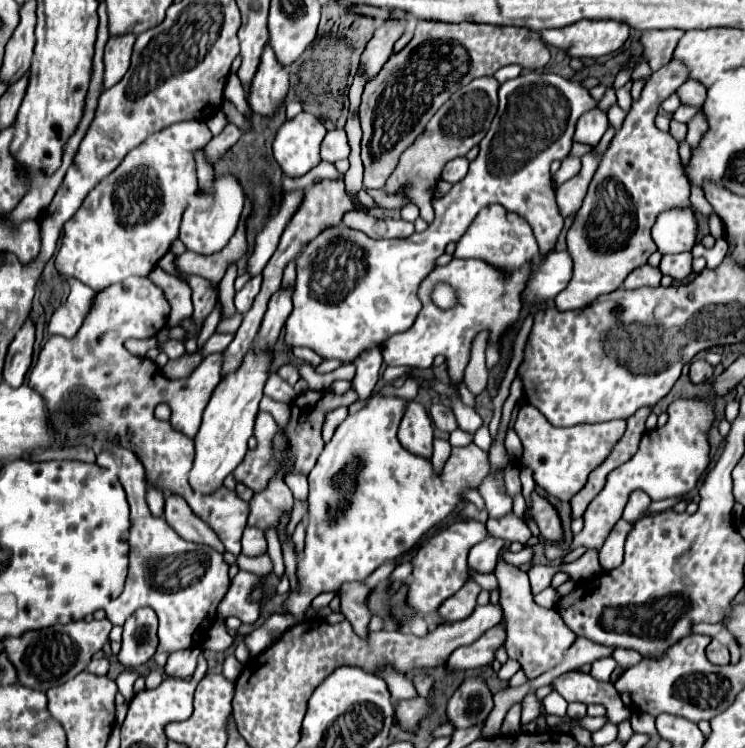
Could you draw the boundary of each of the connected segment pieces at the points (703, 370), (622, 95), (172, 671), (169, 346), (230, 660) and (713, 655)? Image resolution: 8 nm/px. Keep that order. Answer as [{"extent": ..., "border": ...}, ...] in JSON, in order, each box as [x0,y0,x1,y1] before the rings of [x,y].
[{"extent":[689,359,713,383],"border":[[[699,359],[699,361],[693,361],[693,363],[691,363],[689,379],[691,379],[693,383],[703,383],[703,381],[707,381],[707,379],[711,379],[711,377],[713,377],[713,367],[711,367],[707,361]]]},{"extent":[617,83,633,111],"border":[[[627,83],[627,85],[623,85],[623,87],[617,89],[617,105],[623,111],[629,111],[629,107],[631,107],[631,85],[633,83]]]},{"extent":[165,647,199,677],"border":[[[191,647],[191,649],[181,649],[179,653],[171,653],[165,665],[165,673],[169,677],[193,677],[195,667],[197,667],[197,655],[199,649]]]},{"extent":[161,341,185,359],"border":[[[165,341],[161,351],[165,351],[169,355],[169,359],[179,359],[179,357],[183,357],[185,347],[183,347],[181,341]]]},{"extent":[223,655,241,681],"border":[[[229,655],[227,659],[225,659],[225,663],[223,663],[223,675],[229,679],[229,681],[235,681],[237,677],[239,677],[239,673],[241,673],[241,663],[235,659],[235,655]]]},{"extent":[707,639,729,665],"border":[[[713,639],[707,647],[707,659],[713,665],[727,665],[729,663],[729,649],[723,643],[719,643],[717,639]]]}]

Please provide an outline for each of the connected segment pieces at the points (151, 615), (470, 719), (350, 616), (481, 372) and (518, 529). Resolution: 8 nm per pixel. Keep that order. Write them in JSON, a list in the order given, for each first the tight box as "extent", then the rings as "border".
[{"extent":[119,609,157,667],"border":[[[137,609],[123,625],[123,645],[119,661],[127,667],[147,663],[157,649],[157,615],[153,609]]]},{"extent":[447,677,493,729],"border":[[[481,677],[465,679],[447,703],[447,721],[455,729],[467,729],[487,719],[493,709],[491,691]]]},{"extent":[341,583,371,637],"border":[[[361,583],[341,585],[341,613],[359,637],[367,637],[369,633],[367,625],[371,621],[371,611],[367,609],[367,593],[369,589]]]},{"extent":[464,332,489,396],"border":[[[480,332],[472,343],[470,361],[464,372],[464,382],[468,389],[477,396],[487,386],[488,371],[486,368],[485,350],[489,333]]]},{"extent":[487,511,531,543],"border":[[[513,511],[499,519],[487,519],[487,531],[491,537],[503,539],[507,543],[513,543],[513,541],[525,543],[531,537],[529,527],[523,521],[519,521],[519,517]]]}]

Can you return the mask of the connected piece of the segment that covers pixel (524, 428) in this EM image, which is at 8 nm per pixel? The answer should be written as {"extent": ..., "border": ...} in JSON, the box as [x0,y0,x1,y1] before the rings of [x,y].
{"extent":[515,405,625,501],"border":[[[523,405],[519,409],[519,415],[517,415],[517,421],[515,421],[515,433],[519,435],[521,443],[523,443],[523,463],[533,471],[533,479],[535,483],[545,489],[549,495],[555,495],[563,501],[569,501],[579,489],[583,489],[585,481],[587,481],[587,475],[611,453],[611,447],[621,439],[625,431],[625,421],[605,421],[605,423],[595,423],[595,425],[573,425],[573,427],[555,427],[551,425],[543,413],[539,413],[537,407],[533,405]]]}

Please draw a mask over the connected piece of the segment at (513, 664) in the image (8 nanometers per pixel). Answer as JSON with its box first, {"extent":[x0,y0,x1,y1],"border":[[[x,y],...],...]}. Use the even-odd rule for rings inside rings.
{"extent":[497,659,521,681],"border":[[[509,659],[509,661],[499,669],[499,673],[497,673],[497,675],[499,675],[499,679],[501,679],[501,681],[509,681],[509,679],[519,671],[519,669],[521,669],[521,667],[519,667],[519,663],[517,663],[517,661],[513,661],[513,659]]]}

